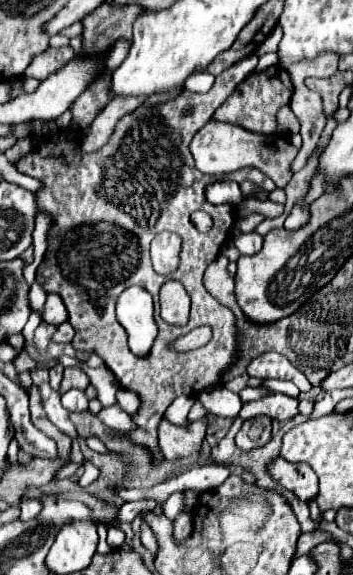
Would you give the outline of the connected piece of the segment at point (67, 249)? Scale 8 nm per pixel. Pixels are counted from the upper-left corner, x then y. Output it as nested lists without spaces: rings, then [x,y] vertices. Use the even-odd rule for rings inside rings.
[[[251,54],[251,56],[247,56],[247,58],[243,58],[243,60],[239,60],[239,62],[235,62],[231,68],[227,68],[225,72],[221,72],[217,78],[215,78],[215,84],[213,84],[213,88],[207,92],[207,94],[195,94],[195,92],[189,92],[189,90],[185,90],[185,92],[181,92],[175,100],[169,100],[169,102],[165,102],[165,104],[159,104],[159,106],[153,106],[153,108],[147,108],[147,106],[139,106],[135,112],[131,112],[131,114],[127,114],[127,116],[123,116],[119,122],[117,122],[117,126],[115,126],[115,132],[113,132],[113,136],[111,136],[111,140],[99,150],[99,152],[95,152],[95,154],[77,154],[75,152],[75,144],[77,144],[77,136],[75,136],[75,132],[69,132],[69,130],[63,130],[63,132],[59,132],[57,136],[51,136],[51,138],[47,138],[45,140],[45,146],[41,144],[41,146],[37,146],[29,156],[25,156],[23,160],[19,160],[17,162],[17,168],[21,170],[21,172],[25,172],[25,174],[29,174],[29,176],[33,176],[33,178],[39,178],[39,180],[43,180],[45,182],[45,188],[41,190],[41,192],[37,192],[37,202],[41,202],[41,210],[47,210],[47,212],[51,212],[51,216],[53,216],[53,226],[51,226],[51,230],[49,230],[49,248],[47,248],[47,252],[45,252],[45,262],[37,268],[37,278],[39,278],[39,282],[43,284],[43,288],[45,288],[45,292],[57,292],[61,298],[63,298],[63,302],[65,302],[65,306],[67,306],[67,312],[69,312],[69,322],[73,324],[73,328],[75,328],[75,338],[73,338],[73,346],[75,348],[79,348],[79,350],[93,350],[93,352],[97,352],[103,360],[105,360],[105,364],[107,364],[107,368],[115,374],[115,378],[119,380],[119,384],[125,388],[125,390],[131,390],[131,392],[135,392],[137,396],[139,396],[139,400],[141,400],[141,404],[139,404],[139,412],[135,414],[135,416],[131,416],[131,420],[133,420],[133,424],[135,424],[135,428],[131,430],[131,432],[125,432],[125,436],[133,442],[133,444],[137,444],[137,446],[143,446],[143,448],[147,448],[149,452],[151,452],[151,456],[153,456],[153,462],[155,464],[161,464],[163,462],[163,454],[161,454],[161,450],[159,450],[159,442],[157,442],[157,426],[159,426],[159,422],[161,422],[161,418],[163,418],[163,412],[167,410],[167,406],[175,400],[175,396],[197,396],[199,392],[203,392],[205,388],[211,388],[211,386],[217,386],[217,384],[221,384],[223,382],[223,372],[227,372],[227,368],[231,368],[231,364],[235,364],[237,362],[237,358],[239,358],[239,344],[241,344],[241,336],[239,336],[239,330],[237,330],[237,320],[235,320],[235,314],[229,310],[229,308],[223,308],[213,296],[207,296],[207,290],[203,288],[203,274],[205,274],[205,270],[207,270],[207,264],[211,264],[217,256],[219,256],[219,250],[221,250],[221,244],[225,242],[225,238],[227,238],[227,232],[229,232],[229,228],[231,228],[231,224],[233,224],[233,210],[231,210],[231,206],[229,204],[223,204],[223,206],[213,206],[213,204],[209,204],[207,200],[205,200],[205,194],[203,194],[203,190],[205,190],[205,186],[209,184],[209,182],[215,182],[219,179],[224,179],[235,181],[238,184],[248,180],[256,185],[263,187],[264,190],[267,192],[271,192],[276,188],[275,183],[267,176],[263,176],[263,172],[259,172],[257,168],[243,168],[243,170],[239,170],[239,172],[231,172],[228,175],[224,176],[211,176],[211,174],[203,174],[203,172],[199,172],[197,168],[195,168],[195,162],[193,162],[193,156],[191,156],[191,152],[189,152],[189,142],[191,142],[191,138],[195,136],[195,132],[199,130],[199,128],[203,128],[205,126],[205,122],[211,118],[211,114],[227,100],[227,96],[231,96],[233,94],[233,88],[237,86],[237,84],[241,84],[253,70],[255,70],[255,64],[257,64],[257,56],[255,54]],[[195,210],[205,210],[205,212],[209,212],[211,214],[211,218],[213,218],[213,228],[211,228],[211,232],[207,232],[207,234],[201,234],[201,232],[197,232],[195,230],[195,226],[191,224],[191,220],[189,220],[189,212],[195,212]],[[163,230],[169,230],[169,232],[183,232],[183,250],[181,250],[181,260],[179,260],[179,268],[175,270],[175,272],[171,272],[171,276],[161,276],[161,274],[157,274],[155,270],[153,270],[153,266],[151,266],[151,258],[149,258],[149,244],[151,244],[151,240],[153,240],[153,236],[155,234],[159,234],[159,232],[163,232]],[[167,280],[179,280],[183,286],[185,286],[185,290],[187,290],[187,294],[191,296],[191,316],[189,316],[189,322],[185,324],[185,326],[171,326],[171,324],[167,324],[161,316],[159,316],[159,288],[167,282]],[[129,286],[141,286],[141,288],[145,288],[151,296],[153,296],[153,300],[155,300],[155,320],[157,320],[157,326],[159,326],[159,336],[157,336],[157,340],[155,340],[155,344],[153,344],[153,350],[151,350],[151,354],[147,356],[147,358],[137,358],[137,356],[133,356],[131,354],[131,350],[129,350],[129,346],[127,346],[127,332],[125,332],[125,328],[119,324],[119,320],[117,320],[117,316],[115,316],[115,302],[117,302],[117,298],[119,298],[119,294],[123,292],[123,290],[127,290]],[[197,326],[211,326],[213,328],[213,338],[205,344],[205,346],[201,346],[201,348],[197,348],[197,350],[189,350],[189,352],[179,352],[179,350],[175,350],[175,348],[171,348],[171,344],[177,340],[177,338],[181,338],[181,336],[185,336],[185,334],[189,334],[193,328],[197,328]]]

